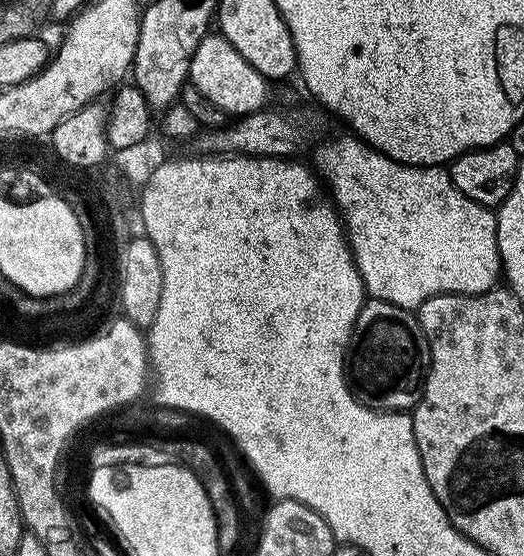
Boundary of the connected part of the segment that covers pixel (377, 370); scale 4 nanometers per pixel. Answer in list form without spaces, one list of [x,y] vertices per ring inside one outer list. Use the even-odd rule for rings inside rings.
[[[375,298],[361,306],[345,350],[345,381],[364,407],[394,413],[416,407],[428,366],[429,343],[412,310]]]

